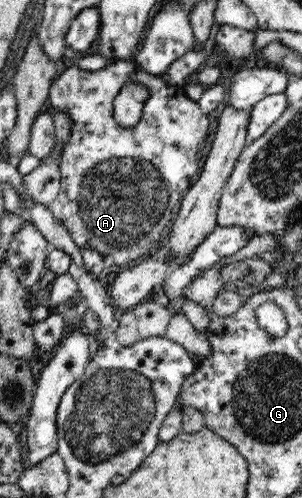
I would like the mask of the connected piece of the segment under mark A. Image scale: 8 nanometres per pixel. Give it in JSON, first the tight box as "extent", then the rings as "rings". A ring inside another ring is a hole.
{"extent":[48,60,208,269],"rings":[[[113,60],[111,65],[98,71],[78,70],[73,65],[66,63],[66,65],[61,67],[58,78],[50,85],[48,100],[50,102],[50,110],[53,112],[56,111],[56,113],[58,111],[60,113],[66,113],[70,117],[70,121],[72,121],[70,130],[68,130],[68,140],[62,142],[61,162],[59,163],[61,190],[56,200],[53,200],[48,206],[54,218],[60,221],[70,231],[73,241],[80,247],[80,250],[94,249],[98,251],[102,255],[102,258],[107,259],[110,267],[119,269],[120,266],[127,262],[132,262],[132,260],[136,259],[141,260],[141,256],[144,256],[144,254],[151,254],[150,248],[155,246],[156,242],[162,238],[164,230],[174,224],[178,212],[180,212],[182,199],[187,191],[192,188],[194,175],[198,174],[198,170],[200,169],[200,145],[204,144],[204,140],[208,136],[208,115],[202,112],[202,109],[194,98],[185,94],[182,86],[170,86],[168,83],[164,83],[160,79],[160,75],[146,73],[137,61]],[[130,83],[146,87],[148,89],[148,98],[146,98],[144,108],[142,108],[142,115],[140,116],[142,121],[135,125],[135,129],[123,130],[123,127],[113,117],[113,102],[120,89],[123,89],[124,86]]]}

